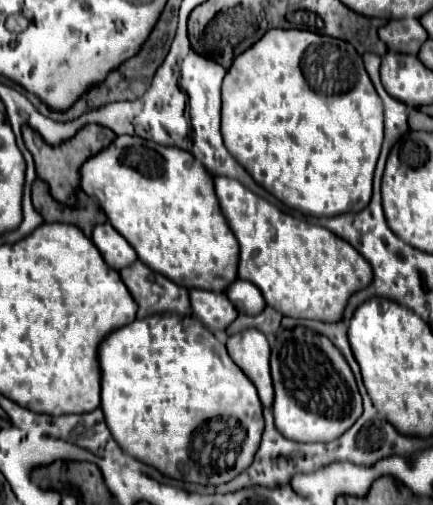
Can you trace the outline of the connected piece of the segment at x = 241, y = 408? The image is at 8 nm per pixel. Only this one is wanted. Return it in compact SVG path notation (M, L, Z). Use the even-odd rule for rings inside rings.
M155 313L145 319L135 319L133 323L115 329L101 341L99 367L101 409L107 417L111 435L115 441L119 441L119 447L127 455L153 465L173 479L201 485L227 483L247 465L251 465L263 433L263 415L257 389L251 379L233 363L225 345L217 341L217 337L199 319L193 321L193 317L181 317L175 313ZM215 413L219 413L219 417L235 417L243 429L245 443L241 443L243 437L235 437L235 441L215 443L215 447L209 451L209 443L195 441L199 425L203 425L207 417L215 417Z

